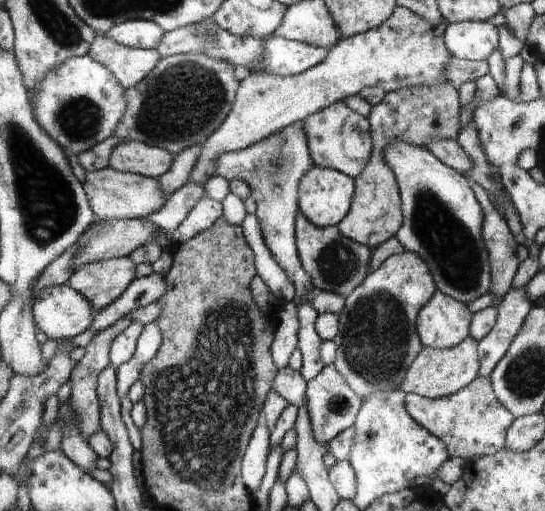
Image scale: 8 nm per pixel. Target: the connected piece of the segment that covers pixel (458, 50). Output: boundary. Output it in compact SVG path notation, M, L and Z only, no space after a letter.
M490 22L450 23L443 36L453 58L487 61L499 48L499 30Z

